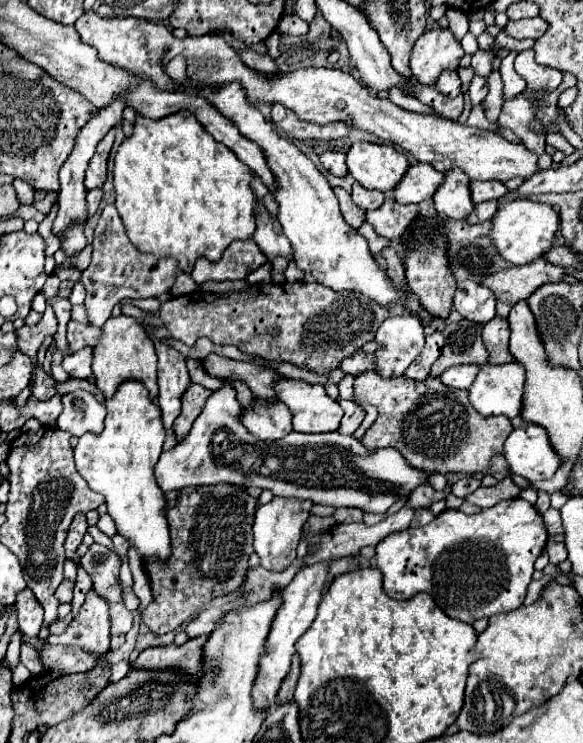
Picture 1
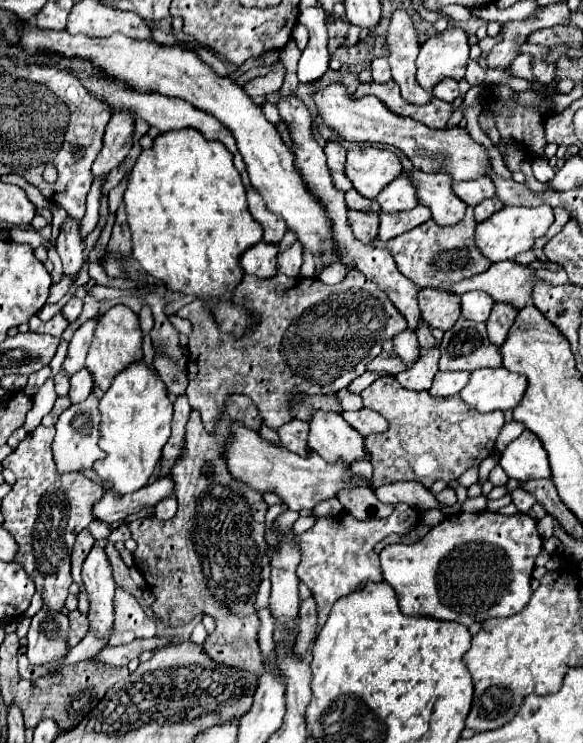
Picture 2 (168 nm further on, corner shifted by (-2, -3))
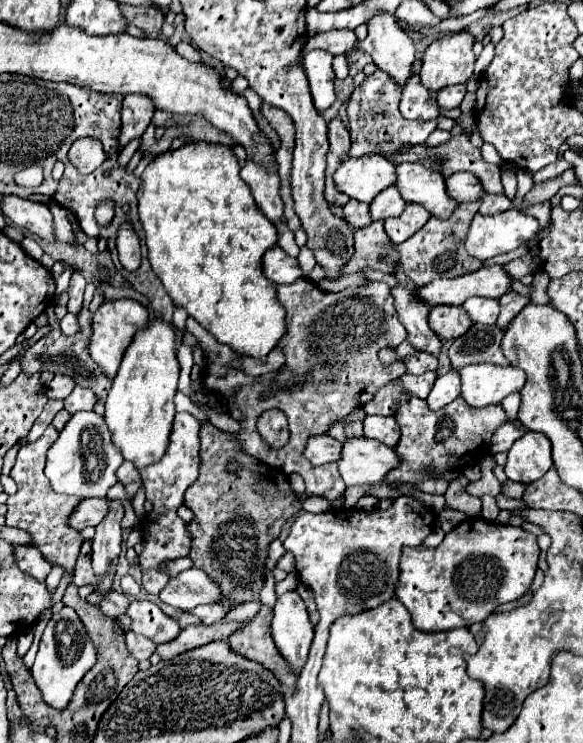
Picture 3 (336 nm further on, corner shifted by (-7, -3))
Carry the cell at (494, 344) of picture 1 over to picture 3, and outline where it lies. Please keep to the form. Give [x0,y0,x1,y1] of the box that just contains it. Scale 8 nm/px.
[496,291,530,331]

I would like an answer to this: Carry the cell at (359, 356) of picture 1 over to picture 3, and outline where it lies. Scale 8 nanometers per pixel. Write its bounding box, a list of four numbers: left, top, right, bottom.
[404,353,438,375]

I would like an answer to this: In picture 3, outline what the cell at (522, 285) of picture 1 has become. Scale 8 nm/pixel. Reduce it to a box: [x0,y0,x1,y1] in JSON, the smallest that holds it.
[418,265,512,305]

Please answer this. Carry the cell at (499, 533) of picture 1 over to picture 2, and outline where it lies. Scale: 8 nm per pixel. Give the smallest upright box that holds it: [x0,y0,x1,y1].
[381,513,541,627]

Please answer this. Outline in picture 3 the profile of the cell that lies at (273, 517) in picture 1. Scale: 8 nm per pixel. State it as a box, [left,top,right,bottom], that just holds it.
[272,591,312,675]

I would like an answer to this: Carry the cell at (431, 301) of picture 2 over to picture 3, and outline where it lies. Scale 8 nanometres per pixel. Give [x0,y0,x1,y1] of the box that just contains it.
[430,305,472,339]

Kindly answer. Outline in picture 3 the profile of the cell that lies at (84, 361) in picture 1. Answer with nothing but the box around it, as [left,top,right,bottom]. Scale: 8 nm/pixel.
[64,385,96,413]

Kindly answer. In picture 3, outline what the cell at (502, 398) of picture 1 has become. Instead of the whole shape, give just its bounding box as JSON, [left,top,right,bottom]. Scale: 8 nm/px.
[458,365,526,407]

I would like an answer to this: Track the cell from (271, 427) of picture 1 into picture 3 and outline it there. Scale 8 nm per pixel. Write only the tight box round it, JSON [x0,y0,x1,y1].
[304,435,342,465]

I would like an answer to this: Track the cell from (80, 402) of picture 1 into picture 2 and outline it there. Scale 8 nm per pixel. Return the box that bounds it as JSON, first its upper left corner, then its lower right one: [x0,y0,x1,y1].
[53,393,105,473]

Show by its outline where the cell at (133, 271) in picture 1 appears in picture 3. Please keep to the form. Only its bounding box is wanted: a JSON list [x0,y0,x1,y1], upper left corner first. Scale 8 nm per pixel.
[46,373,76,399]

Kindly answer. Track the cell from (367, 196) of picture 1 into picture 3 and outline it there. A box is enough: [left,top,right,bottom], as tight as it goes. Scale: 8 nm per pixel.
[344,199,372,227]

